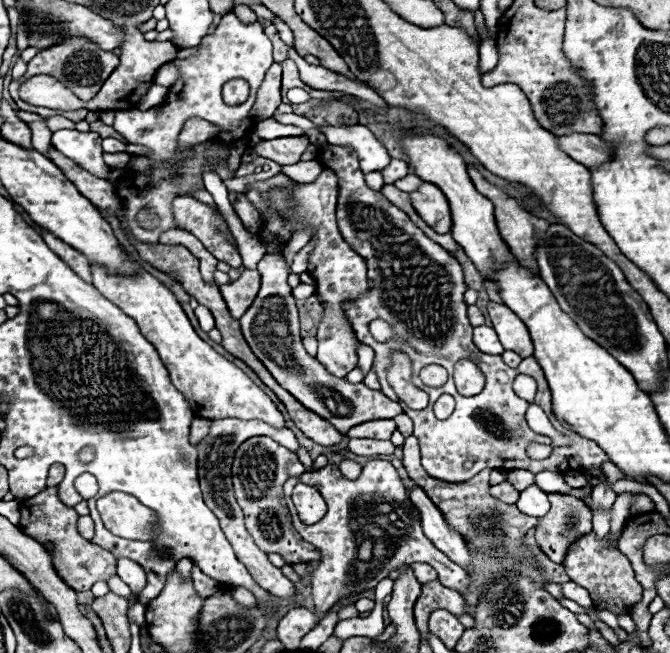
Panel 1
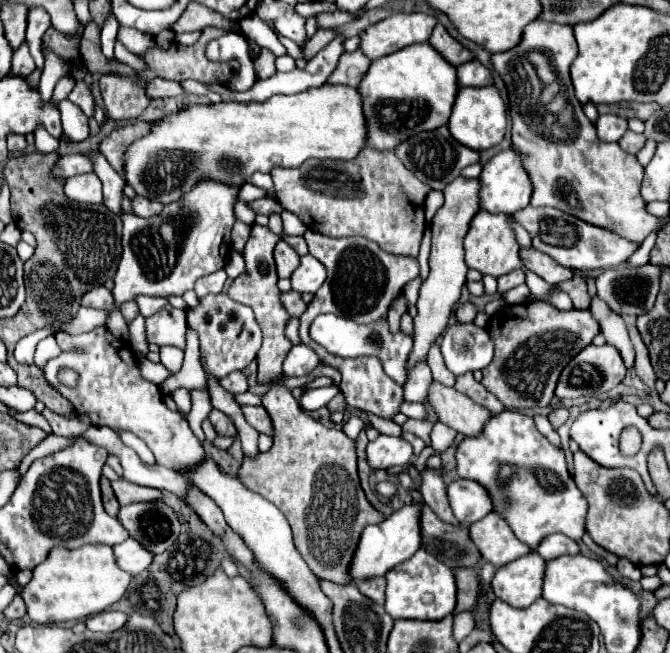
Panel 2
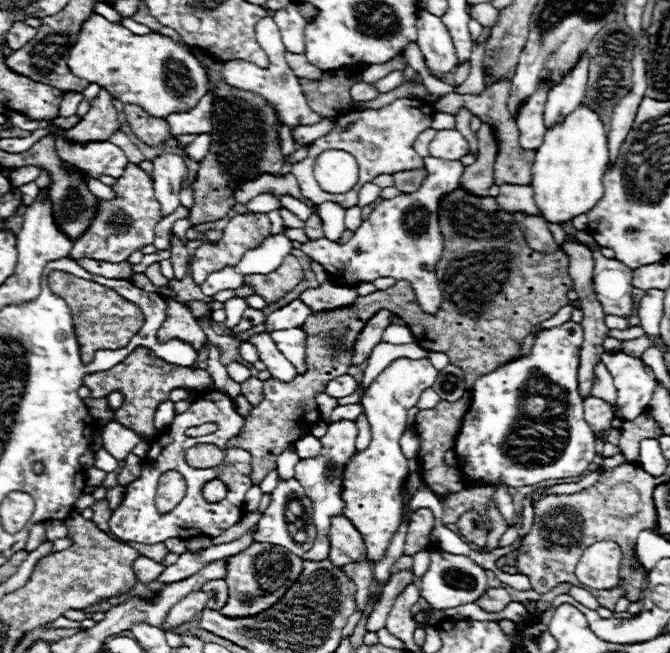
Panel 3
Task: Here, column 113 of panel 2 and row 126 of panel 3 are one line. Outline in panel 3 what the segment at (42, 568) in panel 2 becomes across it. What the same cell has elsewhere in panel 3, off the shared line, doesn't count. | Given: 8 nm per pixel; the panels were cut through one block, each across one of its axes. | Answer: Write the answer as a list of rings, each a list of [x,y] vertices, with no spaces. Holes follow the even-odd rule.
[[[580,104],[572,114],[568,114],[558,124],[554,124],[552,128],[546,130],[544,142],[536,150],[536,158],[534,158],[534,166],[532,166],[532,184],[530,186],[534,190],[536,206],[544,214],[544,220],[560,224],[564,220],[572,220],[574,216],[588,212],[604,194],[602,178],[604,178],[606,166],[608,166],[608,134],[604,130],[604,124],[602,124],[600,116],[594,110]]]

